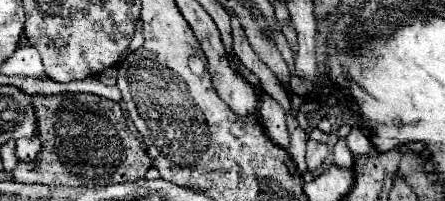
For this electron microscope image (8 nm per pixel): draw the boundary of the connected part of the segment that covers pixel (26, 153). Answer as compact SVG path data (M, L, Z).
M37 131L33 135L33 139L19 139L17 141L17 157L19 157L19 161L35 159L37 153L39 153L39 147L41 147L41 143L39 143L39 133Z

